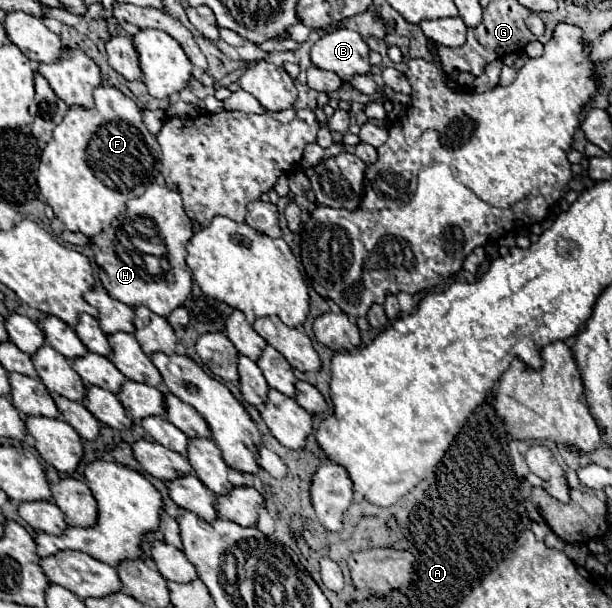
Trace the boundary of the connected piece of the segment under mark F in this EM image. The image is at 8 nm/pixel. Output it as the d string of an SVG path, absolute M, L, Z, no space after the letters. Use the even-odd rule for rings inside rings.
M99 85L93 91L95 107L69 107L63 121L55 127L53 139L45 145L41 153L41 163L37 171L37 185L47 205L55 211L57 219L63 221L65 229L81 231L87 237L101 233L111 221L125 211L125 203L131 197L139 197L145 187L155 179L157 165L157 145L153 137L149 139L143 131L141 109L119 89Z

